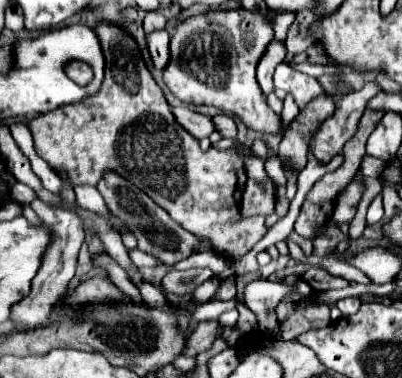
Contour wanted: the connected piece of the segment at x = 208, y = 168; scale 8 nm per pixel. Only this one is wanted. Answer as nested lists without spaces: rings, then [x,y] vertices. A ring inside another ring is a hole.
[[[101,20],[95,28],[103,52],[105,52],[105,80],[101,90],[95,96],[83,98],[71,106],[59,106],[47,114],[39,114],[27,122],[29,130],[33,132],[35,150],[37,154],[57,172],[69,178],[73,186],[89,184],[95,186],[105,172],[115,172],[127,180],[137,180],[137,186],[147,194],[155,196],[155,202],[161,202],[171,218],[181,224],[185,230],[207,236],[213,242],[213,250],[223,254],[229,260],[239,260],[245,256],[265,234],[267,226],[263,216],[253,218],[239,218],[239,202],[241,202],[241,186],[245,186],[245,160],[241,158],[239,150],[215,150],[209,148],[203,152],[199,142],[185,132],[173,118],[171,108],[161,92],[161,88],[151,78],[135,40],[125,34],[119,26]],[[151,180],[169,180],[169,196],[155,190]]]

